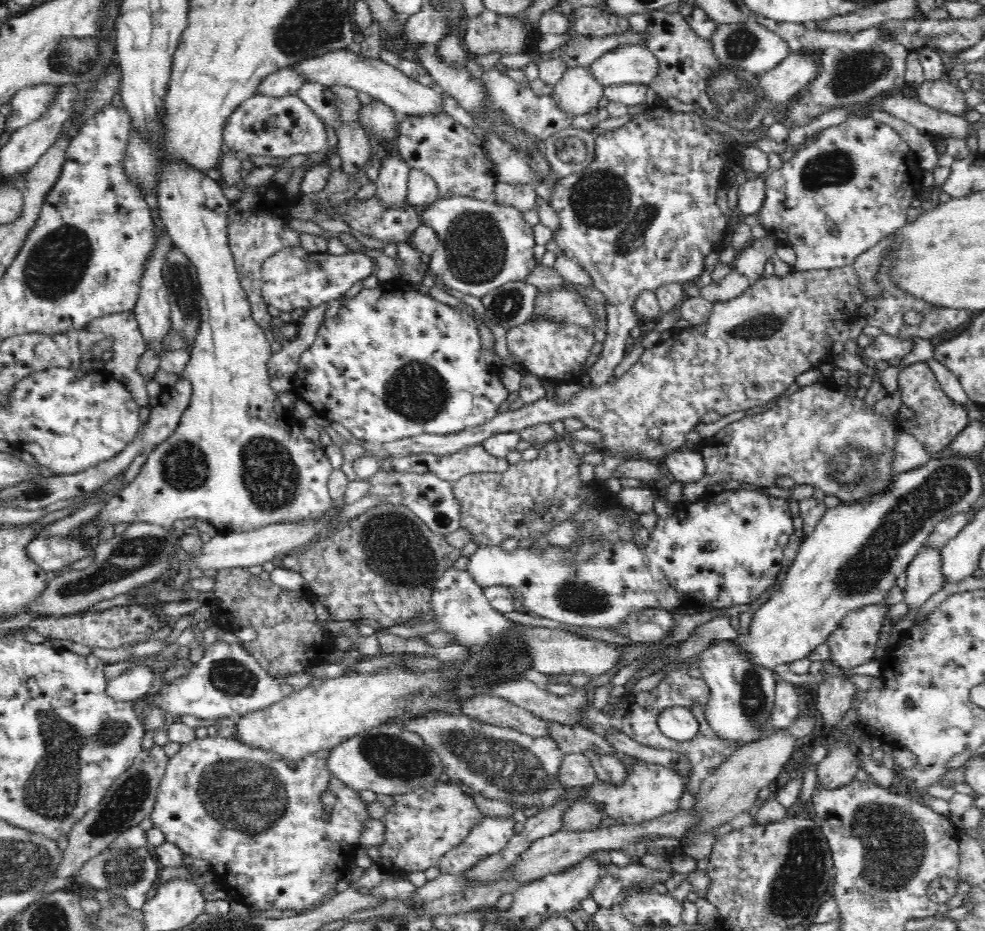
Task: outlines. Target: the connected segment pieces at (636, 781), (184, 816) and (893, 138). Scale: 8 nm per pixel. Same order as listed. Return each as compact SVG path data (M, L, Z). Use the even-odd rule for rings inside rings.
M633 757L633 763L625 765L626 776L619 783L610 783L598 778L591 785L584 785L575 802L596 805L606 818L614 820L614 825L634 825L642 827L645 823L657 820L663 815L683 809L680 804L686 782L678 770L672 766L643 761Z
M222 736L195 738L192 742L181 744L180 750L169 758L165 775L158 788L155 808L151 813L150 821L152 827L160 830L166 842L174 844L184 855L190 855L196 859L210 865L210 871L215 874L215 881L219 884L219 894L227 899L235 900L245 906L257 906L259 910L292 910L294 914L306 914L322 906L322 902L328 895L335 891L337 882L342 880L349 872L348 865L355 860L355 853L358 850L359 838L362 831L363 822L368 818L367 805L364 804L356 791L346 786L341 780L332 776L327 771L325 760L329 750L314 752L306 758L302 758L298 764L290 764L282 760L277 754L266 752L265 750L254 750L249 746L244 746L237 740L224 738ZM324 790L332 790L337 796L337 803L331 813L331 822L325 824L322 820L323 808L320 803L320 793Z
M851 116L844 122L824 128L816 134L817 136L809 140L805 145L796 149L796 154L783 162L783 165L777 170L769 172L765 179L765 199L760 210L755 214L758 224L762 226L767 234L772 236L779 244L789 245L794 249L797 260L793 266L794 270L820 270L837 269L842 266L852 265L857 256L872 248L879 240L882 240L892 232L900 231L913 217L910 204L914 198L920 196L923 169L918 164L916 152L912 151L906 141L890 128L890 126L876 122L876 120L867 117Z

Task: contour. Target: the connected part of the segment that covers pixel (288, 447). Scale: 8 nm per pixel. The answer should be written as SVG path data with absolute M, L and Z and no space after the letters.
M172 157L169 161L166 159L161 162L157 168L157 179L155 180L155 195L158 203L159 216L165 226L165 230L173 240L174 246L191 262L196 269L198 282L201 288L202 300L200 303L200 331L196 338L195 348L190 355L190 360L186 364L181 378L190 383L192 387L192 398L190 406L186 408L186 412L182 414L182 418L178 421L178 426L174 432L164 441L158 444L156 448L148 455L146 463L142 466L140 474L138 474L132 482L125 484L116 494L113 494L106 502L103 503L98 514L95 514L88 522L80 523L77 528L77 538L94 542L100 536L100 532L104 530L104 526L118 526L118 524L134 524L134 522L148 522L150 524L159 524L166 530L173 530L172 522L184 518L196 518L204 520L211 524L217 532L222 534L244 533L253 530L260 530L265 526L276 524L298 524L298 522L320 522L329 508L334 505L328 492L328 480L333 472L333 467L326 456L326 451L319 451L314 442L308 441L308 438L302 433L302 425L288 426L286 419L290 416L290 412L285 410L280 403L279 394L272 387L272 378L270 377L270 362L274 355L271 343L266 339L265 330L262 329L251 315L251 306L248 295L243 289L239 281L238 271L235 267L232 251L230 250L230 241L227 229L227 212L231 201L226 198L218 185L218 180L208 177L204 171L188 165L186 161L178 161Z

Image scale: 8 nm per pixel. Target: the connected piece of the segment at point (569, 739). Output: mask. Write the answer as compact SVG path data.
M556 720L546 721L548 734L558 743L565 754L582 753L583 750L616 753L598 731L591 731L582 725L568 725Z

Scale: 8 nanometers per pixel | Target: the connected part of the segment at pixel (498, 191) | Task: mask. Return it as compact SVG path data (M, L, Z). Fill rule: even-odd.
M495 184L491 200L502 206L513 206L518 212L536 210L536 190L524 184Z

